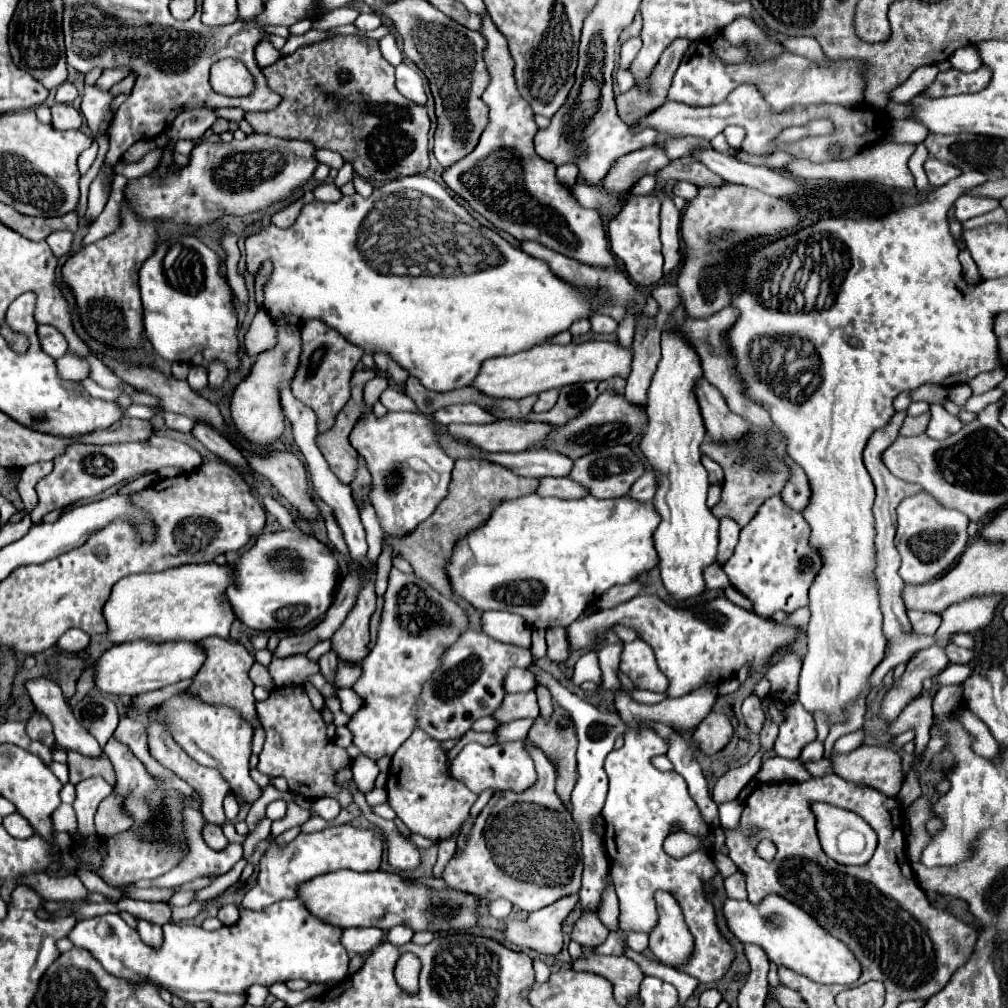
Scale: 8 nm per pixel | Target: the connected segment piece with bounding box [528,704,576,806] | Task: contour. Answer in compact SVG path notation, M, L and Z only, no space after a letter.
M554 704L554 712L546 722L538 716L528 732L528 738L544 750L544 754L556 766L556 794L568 806L572 788L576 786L576 726L560 728L560 716L568 716L560 704Z

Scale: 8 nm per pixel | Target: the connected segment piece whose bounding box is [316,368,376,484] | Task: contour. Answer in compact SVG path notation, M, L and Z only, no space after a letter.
M356 370L352 374L352 380L350 380L350 388L352 388L352 396L350 400L346 402L346 406L338 412L336 416L336 424L318 436L318 444L320 444L320 450L324 452L324 458L328 458L328 464L332 468L332 472L336 474L336 478L342 482L342 484L350 484L352 478L354 478L354 472L356 472L356 466L358 466L358 454L356 450L352 448L352 444L348 442L348 436L364 408L364 402L362 402L362 390L364 390L364 384L368 380L372 380L376 374L374 370Z

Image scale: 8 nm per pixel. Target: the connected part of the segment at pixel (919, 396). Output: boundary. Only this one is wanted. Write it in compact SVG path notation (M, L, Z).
M924 384L924 386L920 386L920 388L916 388L916 390L912 390L910 392L910 398L912 400L924 400L924 402L928 402L928 404L942 404L942 400L946 398L946 394L948 394L948 390L944 388L944 386L936 386L936 384Z

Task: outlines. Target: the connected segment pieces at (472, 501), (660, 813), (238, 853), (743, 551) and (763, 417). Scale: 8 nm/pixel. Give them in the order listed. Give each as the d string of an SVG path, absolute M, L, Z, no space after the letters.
M456 460L452 470L452 480L448 488L448 496L438 504L436 512L416 526L416 532L410 532L408 536L386 536L386 544L394 548L398 556L410 562L414 568L414 574L432 584L438 592L452 598L452 590L448 584L448 576L444 572L444 564L450 558L450 550L456 540L466 536L470 530L480 526L492 512L492 508L502 500L512 500L518 496L532 494L538 486L536 478L522 478L512 474L510 470L482 460Z
M704 686L698 688L696 692L680 696L676 700L664 700L660 704L636 702L630 690L626 688L614 690L612 694L618 714L622 716L622 720L628 720L624 746L606 756L606 774L610 780L610 788L606 804L602 808L602 818L606 822L604 844L612 860L612 876L620 902L620 914L618 914L620 930L650 932L658 920L654 906L654 892L658 888L672 892L680 902L688 930L694 934L692 956L688 958L688 964L680 964L680 968L676 970L694 976L702 984L710 984L722 978L730 962L734 960L734 950L718 932L714 908L706 898L706 888L708 888L706 882L710 882L710 878L718 870L708 852L694 852L690 856L674 860L662 850L662 842L670 834L672 822L680 822L684 826L684 832L696 836L706 836L710 828L702 820L696 802L690 798L684 778L680 778L678 772L674 770L660 772L650 764L652 756L666 754L668 750L668 742L662 736L656 736L656 730L650 724L652 722L668 724L668 728L672 728L674 732L686 734L694 730L710 714L718 690L714 686Z
M200 816L188 818L186 834L188 834L188 842L190 842L190 854L186 856L186 860L156 880L138 881L138 888L142 886L174 888L174 886L190 882L198 876L206 876L206 874L220 876L220 874L228 872L242 858L242 844L230 844L222 852L214 852L212 848L208 848L202 840Z
M780 496L766 500L742 528L740 542L730 560L722 564L722 570L730 584L754 602L758 616L770 618L778 610L794 612L808 606L808 588L820 568L820 558L816 550L808 546L808 536L808 522L804 522L800 512L784 506Z
M728 306L728 308L722 308L720 312L716 312L716 314L710 316L710 318L704 318L704 320L686 320L684 324L678 326L676 332L678 332L680 336L684 336L684 340L688 340L688 344L692 344L692 348L696 348L696 354L700 356L700 366L702 366L702 370L704 370L704 378L706 378L710 384L714 384L714 386L722 392L722 396L726 398L726 404L730 406L730 410L732 410L734 414L742 416L744 420L752 422L752 424L758 426L758 428L772 430L772 428L774 428L774 422L770 420L768 412L766 412L764 408L760 408L758 404L754 404L750 398L746 398L746 396L742 394L742 384L740 384L738 372L734 370L734 360L732 360L732 356L730 356L726 344L722 342L724 330L728 330L728 328L734 324L736 318L738 318L736 308Z

